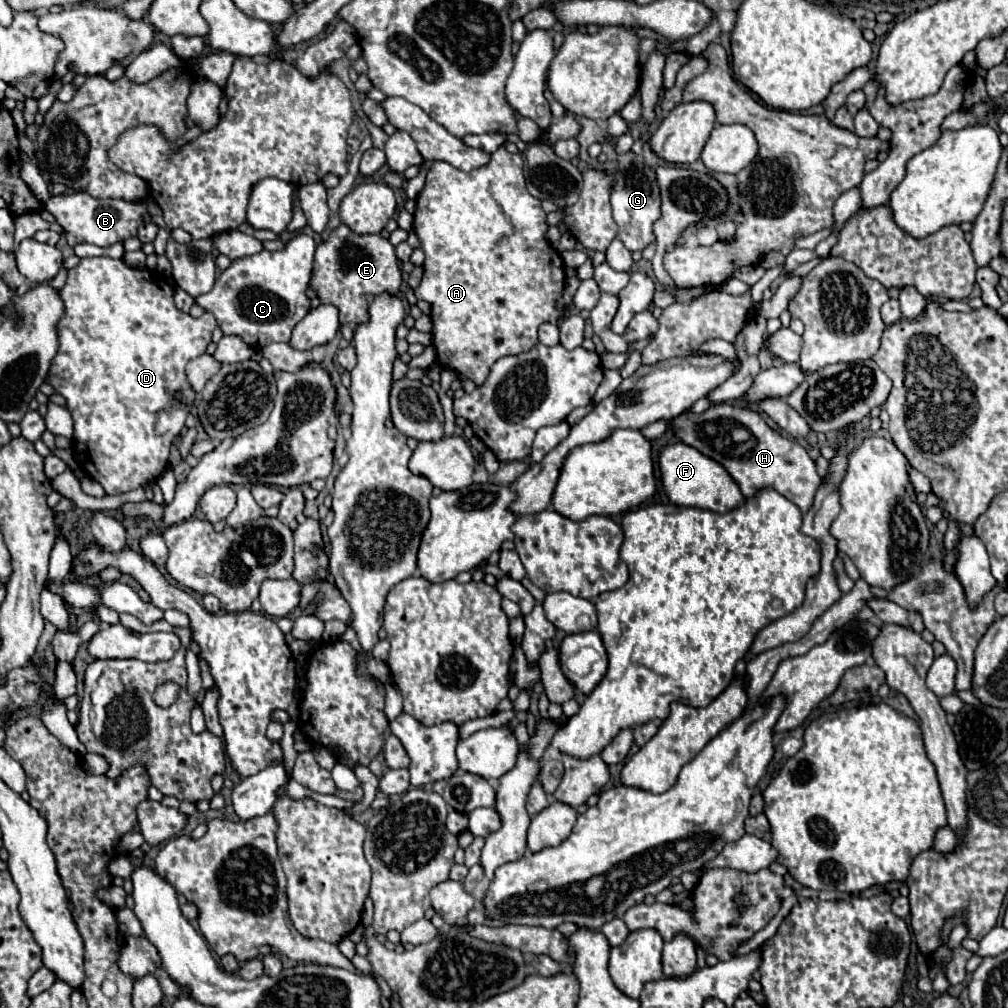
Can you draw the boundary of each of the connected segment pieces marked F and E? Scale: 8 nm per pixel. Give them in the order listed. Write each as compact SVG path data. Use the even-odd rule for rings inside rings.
M683 442L665 446L659 456L659 468L665 492L673 504L705 508L721 514L745 504L745 496L741 494L737 482L729 478L729 472L719 462L713 462L713 458L705 458L705 454L693 450L693 446L685 446Z
M341 224L315 250L311 286L317 290L317 296L323 304L333 304L339 308L341 324L365 322L369 302L381 292L397 294L401 286L401 270L395 248L389 240L377 234L355 234Z

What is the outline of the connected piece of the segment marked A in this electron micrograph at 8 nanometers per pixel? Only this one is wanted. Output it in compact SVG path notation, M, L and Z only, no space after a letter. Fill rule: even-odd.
M501 146L491 154L487 166L471 172L453 168L447 162L435 162L427 172L425 188L417 196L413 218L413 230L425 252L425 274L415 288L415 296L433 306L437 364L481 386L499 358L529 352L539 342L537 328L545 322L557 324L567 312L557 308L565 292L565 262L545 238L549 228L547 214L541 208L541 200L527 192L521 154L509 154Z

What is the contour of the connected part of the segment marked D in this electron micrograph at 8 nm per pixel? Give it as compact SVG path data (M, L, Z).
M101 256L101 258L83 258L79 266L69 270L67 276L67 284L63 286L63 290L59 292L63 304L65 304L65 314L63 318L57 322L57 336L59 336L59 350L51 362L49 368L49 378L47 382L55 388L57 394L61 394L67 400L67 410L73 416L75 422L75 452L79 454L79 462L83 466L83 470L89 472L89 476L93 476L107 494L119 494L125 490L133 490L137 486L143 486L147 482L155 482L163 470L167 468L167 458L169 458L169 450L173 444L173 438L181 432L185 416L189 414L189 408L195 404L195 390L189 386L187 374L185 374L185 366L191 358L201 356L207 350L207 344L211 342L211 334L217 326L213 314L205 312L199 318L193 318L191 314L179 310L173 302L173 284L157 270L149 270L149 268L131 268L125 264L125 260L115 260L109 256Z

